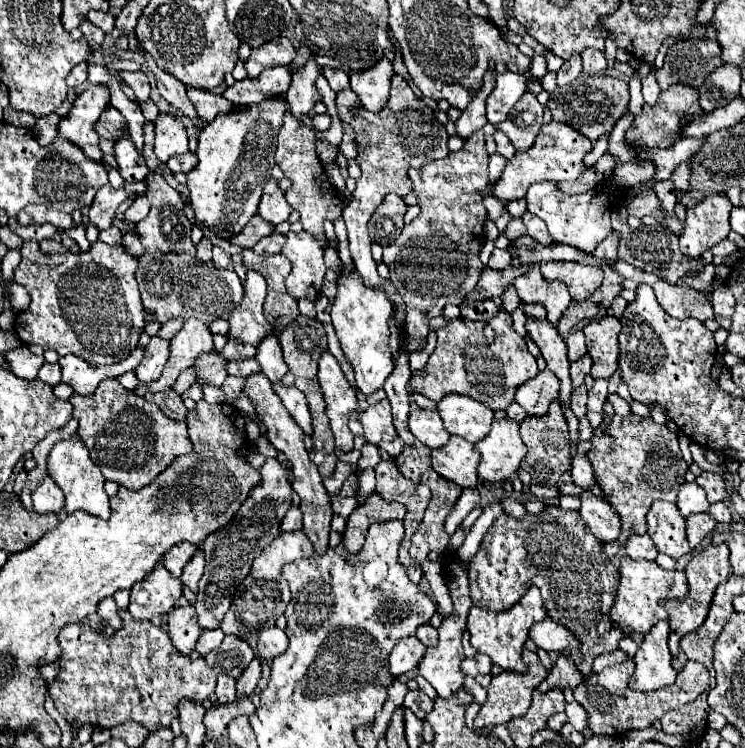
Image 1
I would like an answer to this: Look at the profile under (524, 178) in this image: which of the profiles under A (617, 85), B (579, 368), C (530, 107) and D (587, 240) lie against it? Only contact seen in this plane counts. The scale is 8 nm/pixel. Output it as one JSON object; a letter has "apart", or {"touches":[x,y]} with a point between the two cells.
{"A":{"touches":[579,133]},"B":"apart","C":{"touches":[533,140]},"D":{"touches":[539,183]}}

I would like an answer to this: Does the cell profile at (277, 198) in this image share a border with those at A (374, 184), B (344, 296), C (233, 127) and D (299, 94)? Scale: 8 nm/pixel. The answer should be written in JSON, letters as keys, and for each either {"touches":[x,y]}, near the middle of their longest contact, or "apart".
{"A":"apart","B":"apart","C":{"touches":[262,193]},"D":"apart"}

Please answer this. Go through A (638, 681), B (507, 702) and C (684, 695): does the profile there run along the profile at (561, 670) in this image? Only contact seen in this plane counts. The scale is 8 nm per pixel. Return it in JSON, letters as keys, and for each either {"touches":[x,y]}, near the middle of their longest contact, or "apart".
{"A":"apart","B":{"touches":[543,680]},"C":{"touches":[580,683]}}

